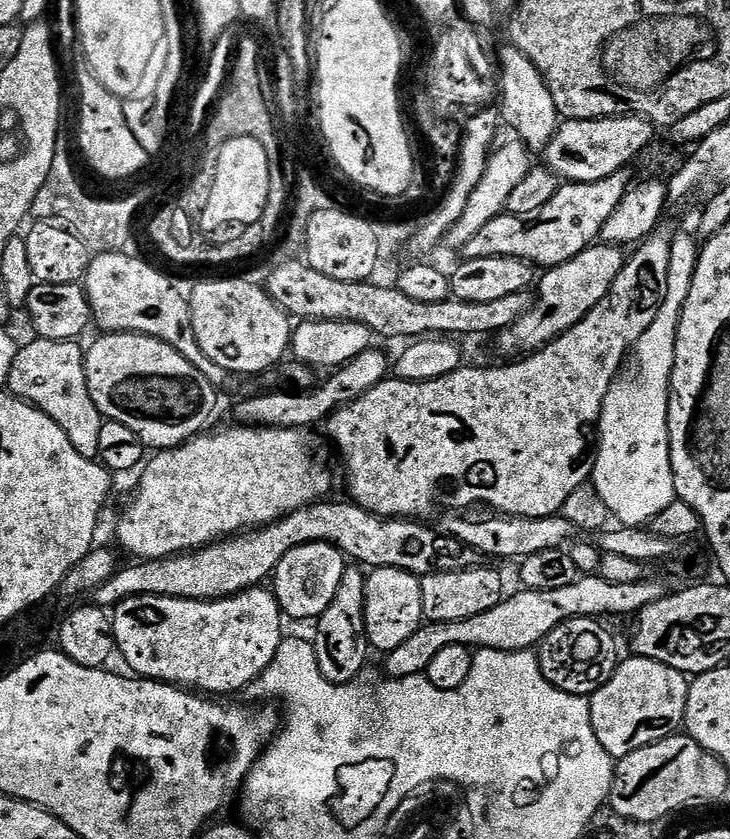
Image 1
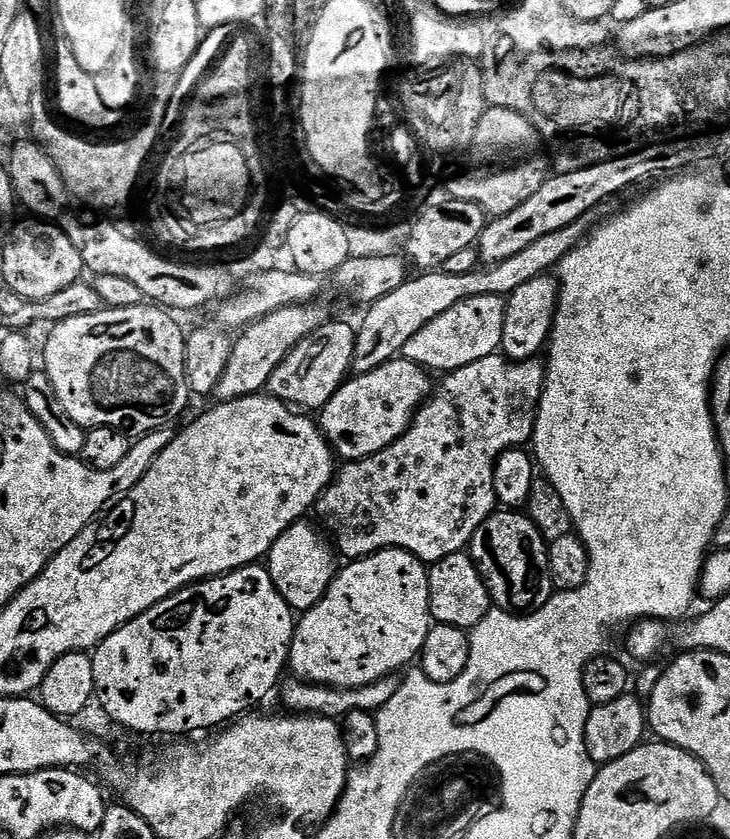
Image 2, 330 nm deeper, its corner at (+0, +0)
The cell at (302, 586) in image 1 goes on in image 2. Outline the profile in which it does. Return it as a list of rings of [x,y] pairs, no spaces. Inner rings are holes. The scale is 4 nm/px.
[[[297,522],[290,525],[280,535],[278,542],[274,542],[266,557],[266,567],[270,578],[274,578],[274,586],[278,586],[284,601],[300,614],[309,612],[314,606],[318,606],[318,602],[322,602],[338,571],[338,556],[329,537],[315,523],[308,523]]]

